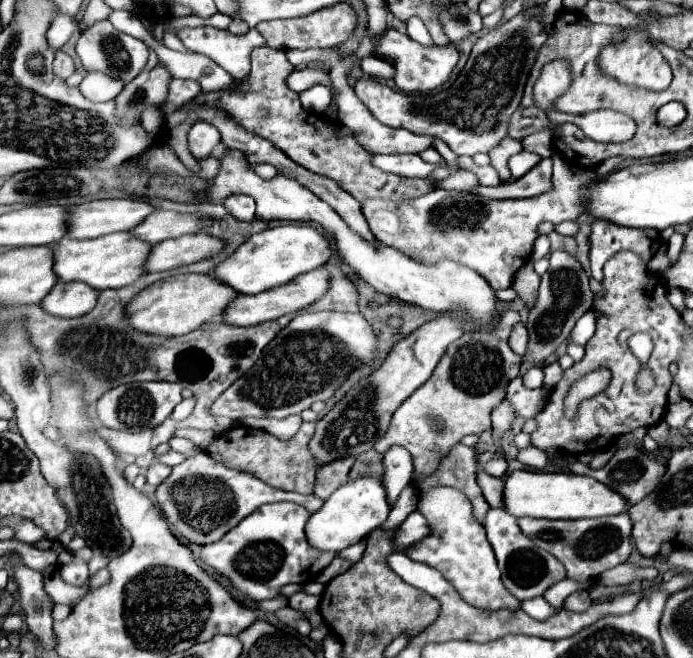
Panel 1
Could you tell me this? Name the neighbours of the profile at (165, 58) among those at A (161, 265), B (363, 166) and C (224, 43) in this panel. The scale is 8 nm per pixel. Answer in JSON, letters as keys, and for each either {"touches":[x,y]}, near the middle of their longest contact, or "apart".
{"A":"apart","B":{"touches":[220,89]},"C":{"touches":[214,62]}}

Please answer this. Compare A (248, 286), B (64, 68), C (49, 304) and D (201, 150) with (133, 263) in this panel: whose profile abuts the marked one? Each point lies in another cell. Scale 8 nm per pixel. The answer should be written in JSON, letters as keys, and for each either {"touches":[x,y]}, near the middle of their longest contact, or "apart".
{"A":"apart","B":"apart","C":{"touches":[80,281]},"D":"apart"}

